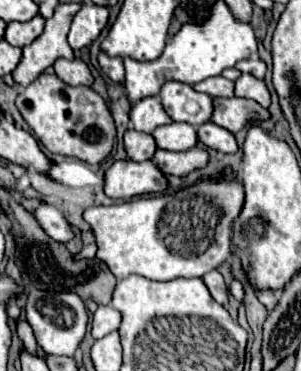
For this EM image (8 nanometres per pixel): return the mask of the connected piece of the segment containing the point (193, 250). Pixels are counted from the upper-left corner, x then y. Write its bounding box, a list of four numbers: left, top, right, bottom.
[84,172,244,280]

